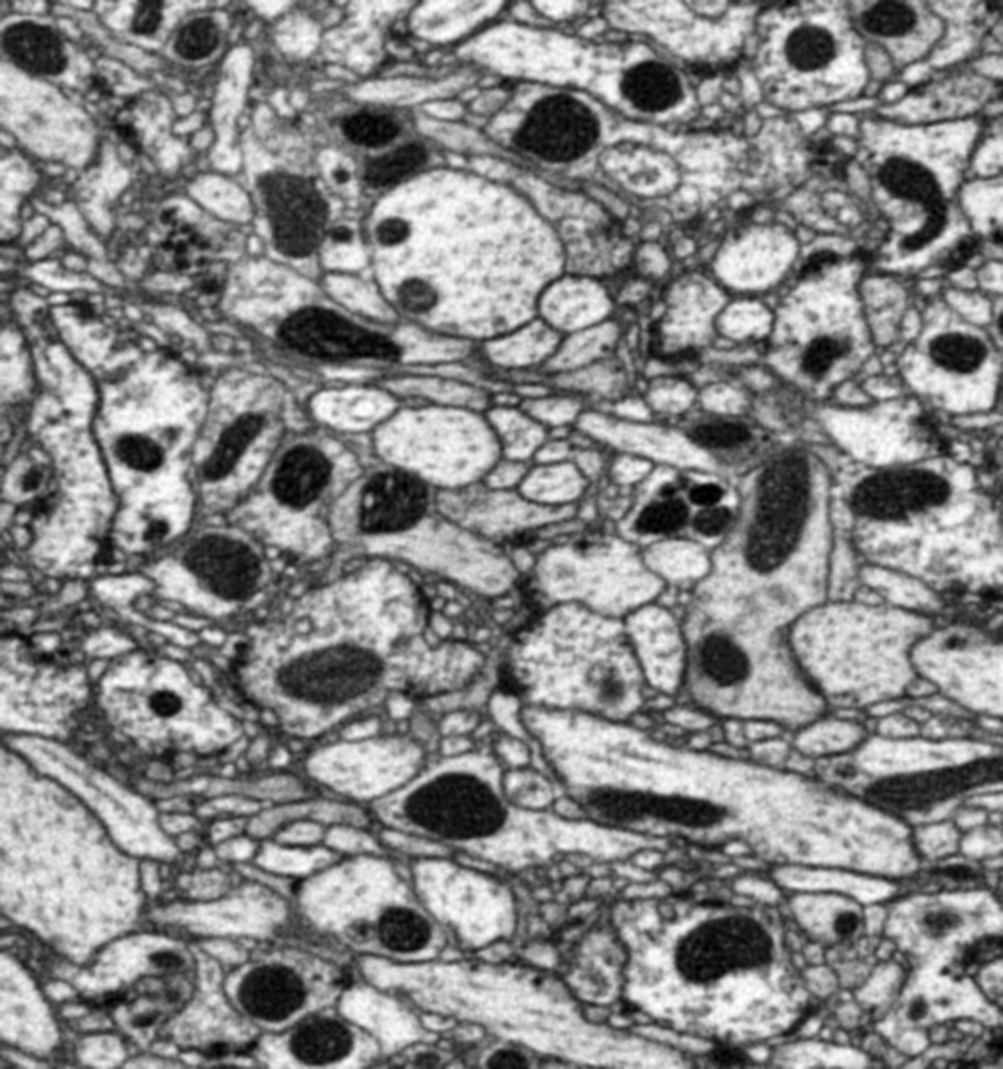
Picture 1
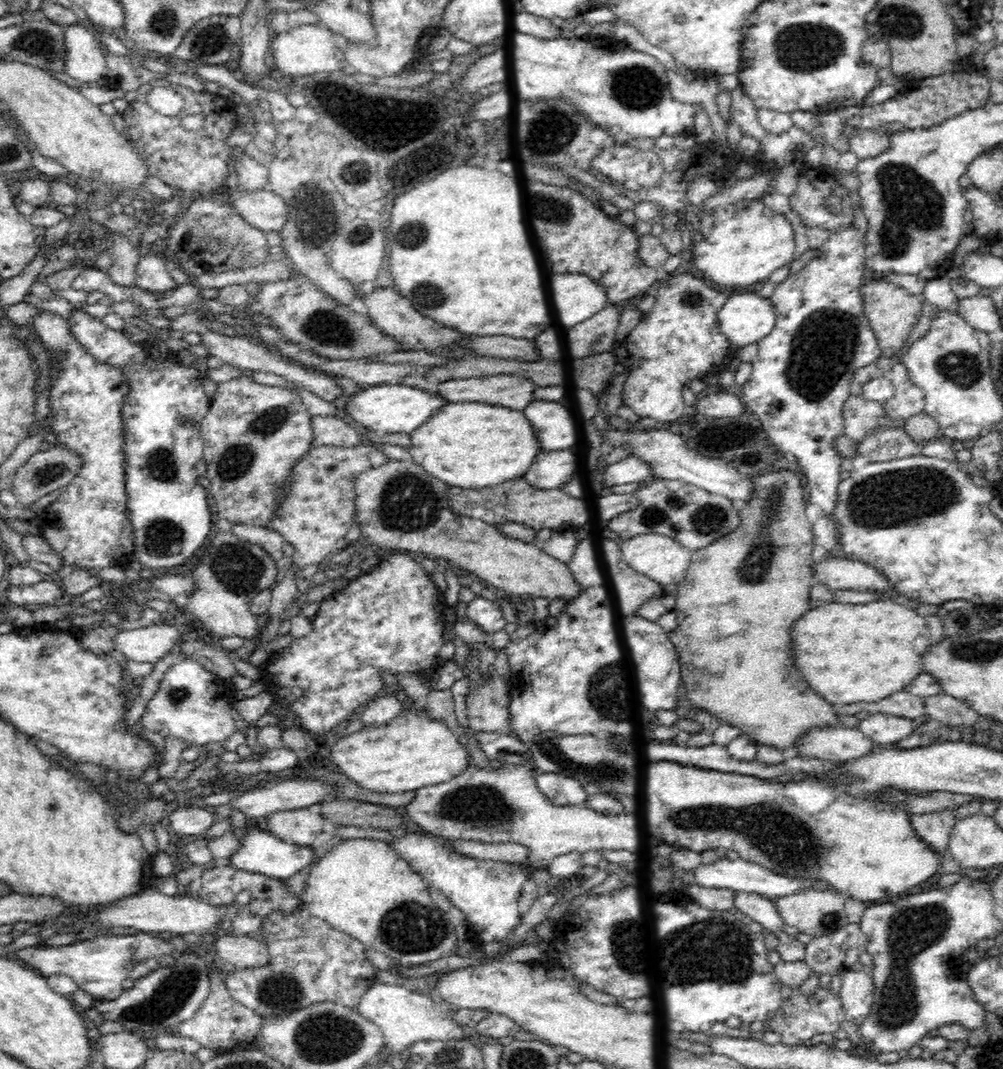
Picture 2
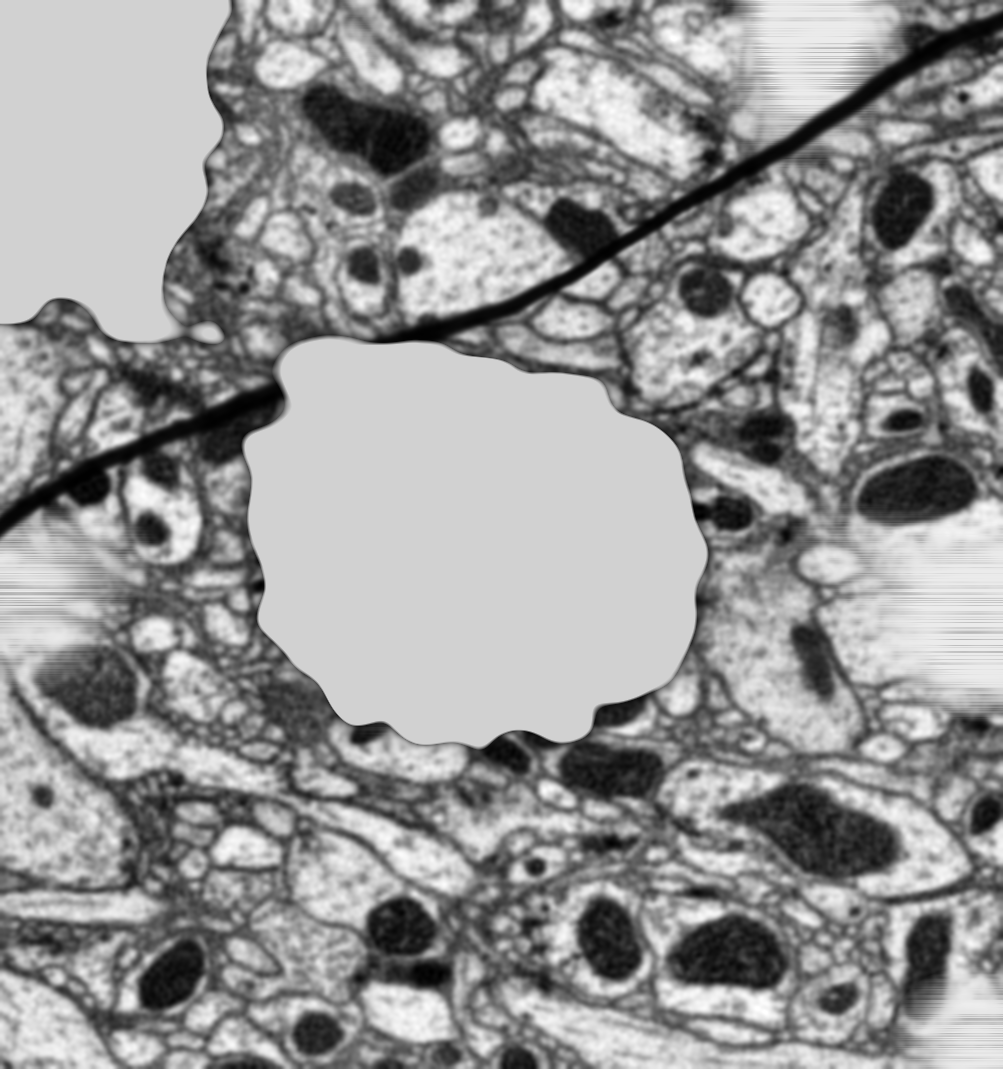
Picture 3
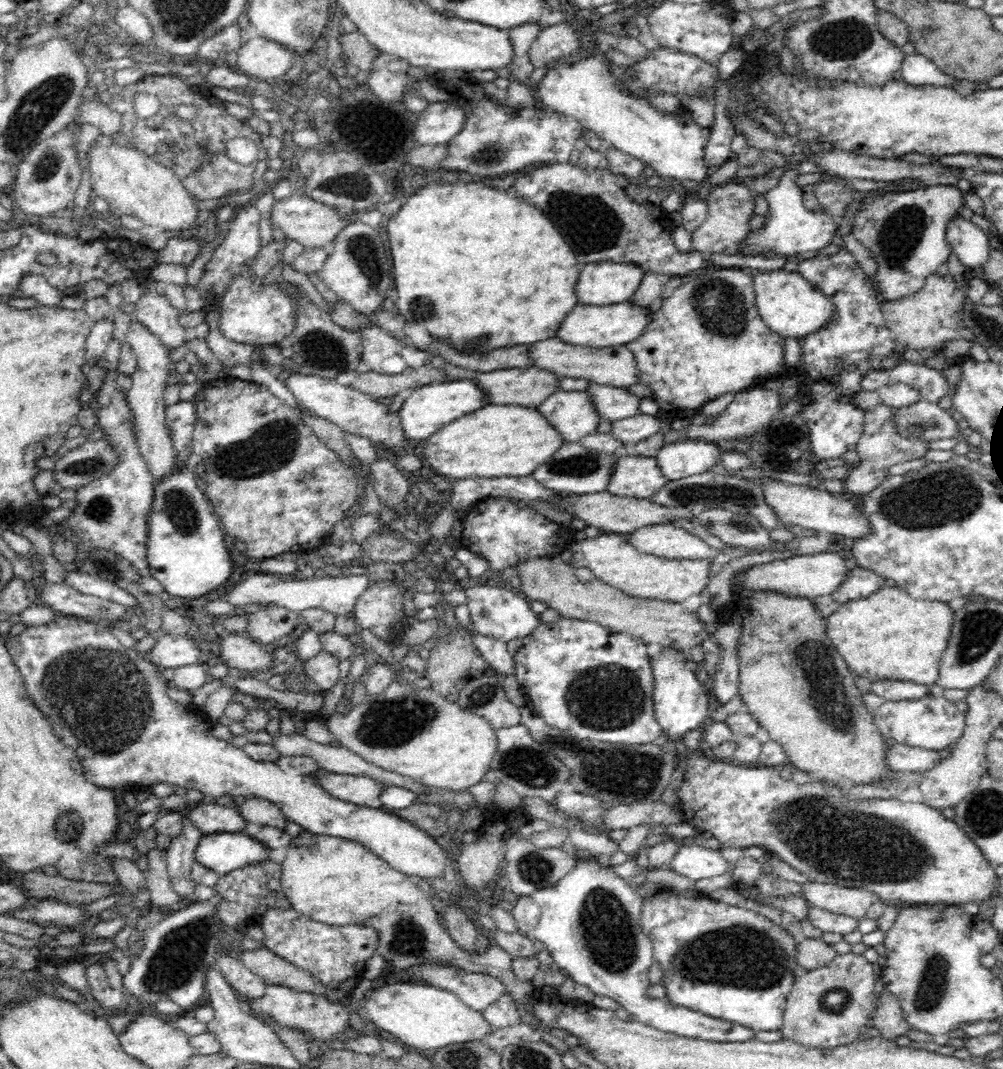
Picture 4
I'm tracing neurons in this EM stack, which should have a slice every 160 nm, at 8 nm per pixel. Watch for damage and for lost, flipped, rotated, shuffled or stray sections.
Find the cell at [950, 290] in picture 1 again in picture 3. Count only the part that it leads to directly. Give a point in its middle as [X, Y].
[997, 301]

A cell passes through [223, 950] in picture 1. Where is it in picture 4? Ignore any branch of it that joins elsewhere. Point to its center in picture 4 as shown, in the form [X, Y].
[274, 971]

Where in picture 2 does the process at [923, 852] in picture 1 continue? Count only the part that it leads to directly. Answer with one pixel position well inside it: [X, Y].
[935, 829]

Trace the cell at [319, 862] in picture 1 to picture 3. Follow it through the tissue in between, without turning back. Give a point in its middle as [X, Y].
[240, 845]

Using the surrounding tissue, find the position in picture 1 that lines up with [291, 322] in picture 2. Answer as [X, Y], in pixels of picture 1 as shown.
[280, 323]

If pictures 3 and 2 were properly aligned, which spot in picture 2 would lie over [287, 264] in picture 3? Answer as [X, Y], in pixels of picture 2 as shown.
[288, 244]

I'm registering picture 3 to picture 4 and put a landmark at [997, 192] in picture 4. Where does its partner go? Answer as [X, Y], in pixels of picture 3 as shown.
[990, 177]

